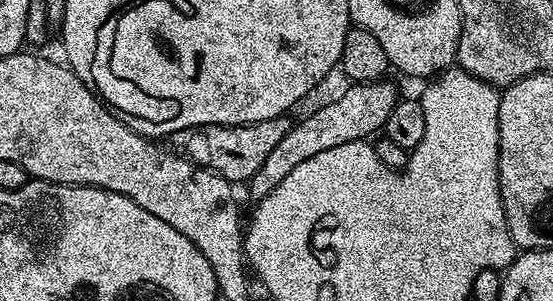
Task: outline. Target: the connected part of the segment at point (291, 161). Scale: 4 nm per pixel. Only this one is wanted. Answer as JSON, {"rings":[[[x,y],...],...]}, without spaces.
{"rings":[[[383,78],[371,84],[351,83],[346,86],[350,88],[344,89],[335,100],[328,101],[323,108],[316,109],[311,116],[291,126],[288,134],[284,134],[284,138],[280,138],[273,148],[272,154],[264,158],[264,166],[260,166],[260,170],[256,170],[256,174],[248,181],[251,201],[257,202],[272,194],[272,190],[276,190],[276,186],[280,186],[280,182],[284,182],[284,178],[288,178],[288,174],[300,166],[300,162],[308,162],[308,158],[316,158],[316,154],[324,154],[324,150],[332,150],[332,146],[344,146],[344,142],[366,140],[381,133],[396,103],[394,88],[388,81]]]}

